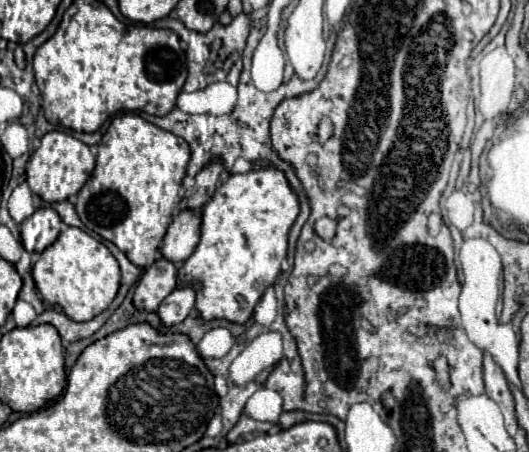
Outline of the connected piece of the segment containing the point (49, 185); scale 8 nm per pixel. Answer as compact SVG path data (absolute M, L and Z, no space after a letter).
M50 131L40 139L40 147L32 153L26 165L26 177L32 193L36 193L44 203L62 203L70 195L76 195L88 181L96 165L96 159L88 145L74 139L62 131Z

